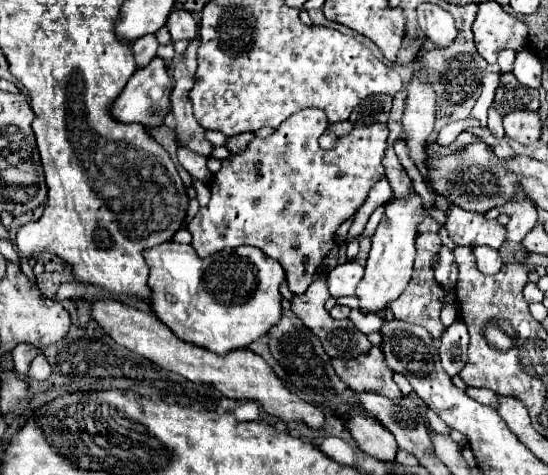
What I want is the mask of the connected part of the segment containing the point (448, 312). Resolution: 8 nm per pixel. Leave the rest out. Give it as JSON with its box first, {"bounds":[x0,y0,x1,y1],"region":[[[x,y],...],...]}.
{"bounds":[441,292,457,328],"region":[[[447,292],[447,298],[445,298],[445,306],[441,310],[441,322],[445,324],[445,328],[449,328],[457,318],[457,312],[455,312],[455,304],[451,300],[451,294]]]}

